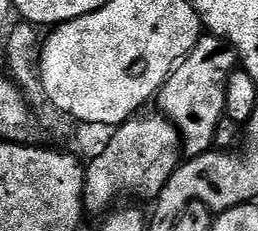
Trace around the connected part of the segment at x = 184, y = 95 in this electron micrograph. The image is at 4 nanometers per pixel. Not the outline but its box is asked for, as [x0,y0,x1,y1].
[157,35,237,158]

